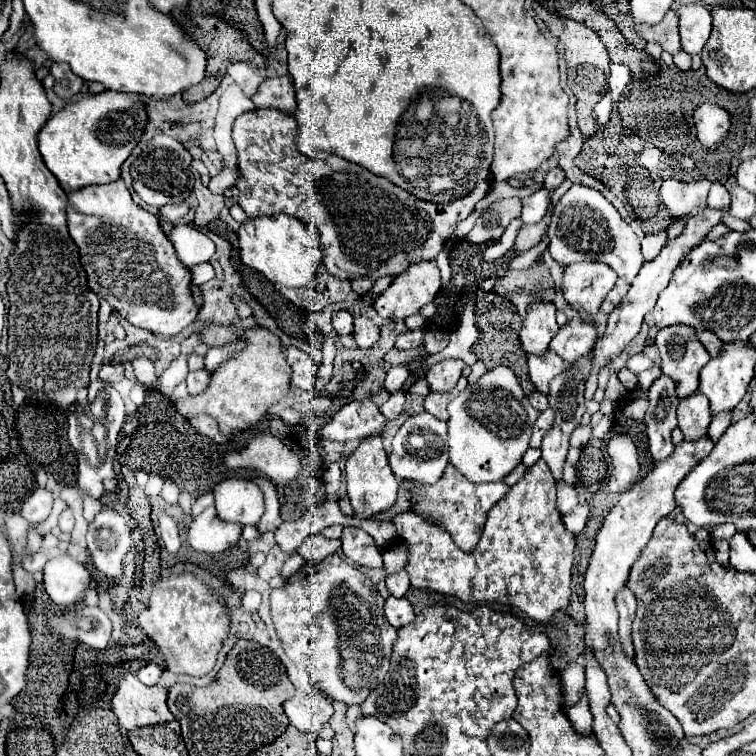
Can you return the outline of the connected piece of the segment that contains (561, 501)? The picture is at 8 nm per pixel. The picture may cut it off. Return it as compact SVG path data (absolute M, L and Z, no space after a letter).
M559 480L557 482L557 510L565 515L577 506L578 492L575 488L571 488L567 482Z

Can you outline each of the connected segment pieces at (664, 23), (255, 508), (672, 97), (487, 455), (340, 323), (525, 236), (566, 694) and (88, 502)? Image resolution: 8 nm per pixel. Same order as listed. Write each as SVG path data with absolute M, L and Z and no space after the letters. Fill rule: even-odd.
M671 8L661 22L657 22L657 24L637 24L635 30L647 42L657 42L657 44L663 46L663 50L667 50L671 54L677 54L681 50L677 22L679 22L679 14L675 12L675 8Z
M229 478L215 486L215 508L221 520L257 524L265 512L265 496L251 480Z
M657 72L653 74L653 78L633 78L625 94L617 98L609 122L603 128L597 126L595 134L585 140L581 154L575 158L575 166L579 170L601 180L623 204L633 208L645 234L659 234L661 230L665 230L665 226L673 222L671 212L659 198L659 188L665 178L675 178L681 182L727 178L729 164L735 156L739 156L741 144L745 142L747 102L751 100L753 92L737 94L721 90L721 86L707 78L707 100L701 100L701 88L697 88L697 82L701 82L703 78L697 76L699 74L695 74L695 78L691 80L685 78L685 90L679 90L677 86L665 90L665 82L657 82ZM705 102L723 106L723 110L727 110L731 116L731 130L725 142L719 144L719 148L703 148L701 142L697 140L693 112L697 110L697 106ZM675 156L689 156L695 164L693 170L687 172L681 170L679 166L669 164L669 158Z
M507 366L487 370L477 382L467 384L447 406L449 420L449 460L469 482L503 480L529 448L529 434L539 412L533 410L515 372Z
M339 310L339 312L333 314L331 324L333 324L337 334L351 334L351 330L353 330L353 316L347 310Z
M547 214L539 224L523 224L519 228L519 234L517 234L517 240L515 240L513 250L517 254L519 252L525 252L525 250L531 250L541 240L541 236L547 232L549 222L551 222L551 214Z
M569 664L563 672L561 672L561 686L563 686L563 698L565 698L565 710L569 706L573 706L579 698L581 692L585 688L585 676L583 676L583 668L579 664Z
M85 498L85 502L83 502L83 518L91 524L93 522L93 518L95 518L95 514L101 510L101 502L99 500L91 500L91 498Z

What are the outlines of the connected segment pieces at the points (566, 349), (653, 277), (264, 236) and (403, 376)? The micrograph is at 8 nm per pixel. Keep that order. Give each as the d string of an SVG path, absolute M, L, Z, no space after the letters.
M573 316L559 328L555 338L551 340L551 350L557 352L565 362L577 362L591 352L595 340L595 324L581 316Z
M705 208L705 210L699 212L699 214L695 214L693 218L687 220L687 230L685 230L679 238L675 238L673 242L669 242L653 262L645 262L645 264L641 266L639 274L637 274L635 280L631 282L629 292L625 294L625 298L621 300L621 304L609 314L609 322L607 322L605 334L603 334L603 336L597 340L597 344L595 344L593 372L591 372L589 380L587 380L587 392L593 392L593 390L597 388L597 372L599 372L599 368L601 368L607 360L617 358L617 356L623 352L623 348L639 334L643 316L649 312L649 308L655 306L655 300L657 300L657 296L659 296L657 292L661 292L661 290L667 286L669 274L673 274L673 270L677 268L677 264L681 264L681 258L685 258L685 254L689 254L689 250L693 250L697 244L701 244L701 240L707 236L707 232L709 232L713 226L717 226L719 220L721 220L721 216L725 216L725 214L727 214L727 210L709 210L709 208Z
M275 214L275 216L247 218L237 234L239 234L241 262L261 272L269 282L289 288L301 288L307 286L311 278L317 274L317 268L323 258L319 232L311 226L305 226L305 222L301 222L295 216Z
M399 364L399 366L393 366L389 372L387 372L387 392L393 394L397 392L405 380L409 378L409 370L407 370L407 364Z

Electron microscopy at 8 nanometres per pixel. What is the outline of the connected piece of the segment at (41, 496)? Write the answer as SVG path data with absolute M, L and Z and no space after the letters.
M37 488L29 500L23 504L21 508L21 516L31 524L39 524L43 520L47 520L47 516L51 514L51 506L53 506L53 494L49 490Z

